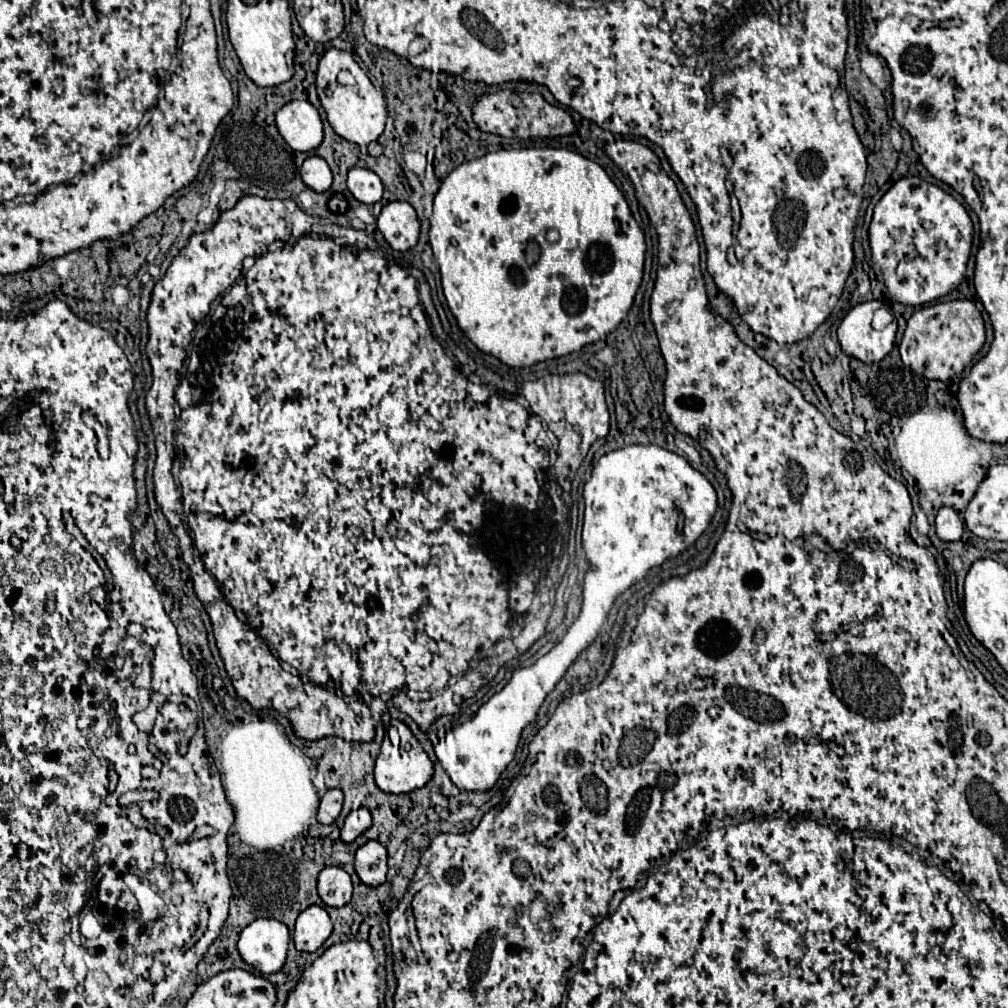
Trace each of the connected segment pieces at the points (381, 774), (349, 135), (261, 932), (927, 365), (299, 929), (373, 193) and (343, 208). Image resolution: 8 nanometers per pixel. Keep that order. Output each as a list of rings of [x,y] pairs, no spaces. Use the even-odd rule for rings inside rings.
[[[392,719],[391,725],[397,727],[400,737],[399,745],[393,745],[389,737],[385,737],[379,757],[375,761],[375,781],[377,787],[385,793],[409,793],[413,789],[425,787],[425,783],[433,777],[433,761],[429,759],[429,755],[423,751],[421,743],[415,739],[415,735],[411,733],[411,729],[405,723]]]
[[[335,47],[325,51],[325,55],[319,61],[319,69],[317,69],[317,95],[321,99],[321,105],[327,113],[331,127],[343,139],[347,139],[355,145],[369,145],[383,133],[385,121],[387,121],[385,97],[383,97],[383,93],[379,93],[373,87],[373,83],[369,81],[365,71],[357,65],[357,61],[353,59],[351,53],[335,49]],[[341,71],[349,71],[351,75],[355,75],[355,85],[339,83]]]
[[[255,919],[241,931],[237,949],[245,963],[259,973],[269,975],[281,971],[287,957],[289,929],[277,919]]]
[[[957,299],[935,303],[915,311],[907,321],[899,353],[903,363],[911,367],[913,373],[935,381],[949,381],[961,375],[961,371],[971,363],[971,359],[979,353],[983,345],[985,323],[979,309],[969,299]]]
[[[311,905],[297,917],[295,935],[293,935],[295,947],[299,951],[311,953],[327,941],[331,931],[333,931],[333,923],[331,923],[327,911],[319,905]]]
[[[351,167],[349,169],[347,187],[357,201],[367,203],[367,205],[379,203],[383,197],[381,179],[371,169],[365,169],[365,167]]]
[[[334,194],[329,202],[328,207],[333,213],[343,214],[349,209],[348,202],[343,194]]]

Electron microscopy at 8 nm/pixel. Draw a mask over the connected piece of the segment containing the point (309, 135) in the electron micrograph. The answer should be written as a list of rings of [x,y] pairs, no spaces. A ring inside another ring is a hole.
[[[289,101],[277,111],[277,129],[295,151],[315,151],[323,141],[319,111],[309,101]]]

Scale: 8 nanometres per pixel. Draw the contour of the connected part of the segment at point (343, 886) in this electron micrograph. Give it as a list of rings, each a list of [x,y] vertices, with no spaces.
[[[325,867],[319,875],[317,889],[325,905],[343,907],[351,901],[351,877],[341,867]]]

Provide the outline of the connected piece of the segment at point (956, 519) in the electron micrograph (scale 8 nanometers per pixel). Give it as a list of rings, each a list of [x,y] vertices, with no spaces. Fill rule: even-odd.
[[[943,507],[937,513],[937,537],[941,541],[959,541],[963,535],[963,521],[951,507]]]

